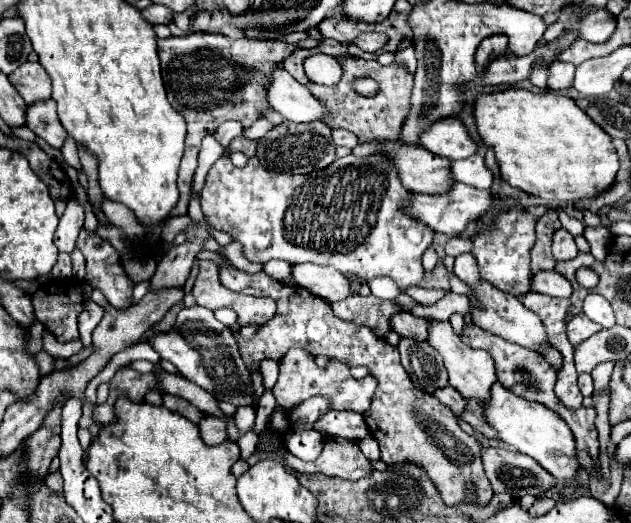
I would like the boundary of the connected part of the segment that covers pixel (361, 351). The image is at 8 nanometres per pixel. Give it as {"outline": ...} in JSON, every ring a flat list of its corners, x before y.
{"outline":[[230,262,218,266,220,282,240,294,252,294,252,296,270,296,278,304,278,312,274,314,268,324,260,328,260,332,252,340,242,340,240,334,236,334,240,354,250,370,256,370,260,366,260,360,272,358,280,360,292,346,302,346,312,356,326,356,330,360,340,360,348,366,368,366,370,374,378,380,376,394,373,396,370,410,364,414,370,434,378,440,382,462,386,464,398,464,398,462,414,462,420,464,436,488,440,490,446,504,454,506,462,502,468,482,474,482,478,486,476,494,480,504,488,504,492,498,492,484,484,472,482,466,482,442,474,436,466,434,458,424,454,412,440,404,430,394,420,392,412,380,408,378,404,366,400,364,400,354,396,352,396,346,388,344,382,338,376,338,372,330,358,328,350,322,344,322,334,316,330,304,314,294,310,294,306,288,300,286,286,286,264,272,258,274,246,274,234,268]]}

